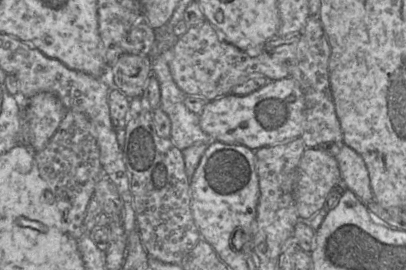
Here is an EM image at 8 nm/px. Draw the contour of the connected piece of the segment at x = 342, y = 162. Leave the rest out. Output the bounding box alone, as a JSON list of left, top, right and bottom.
[335,145,374,205]

